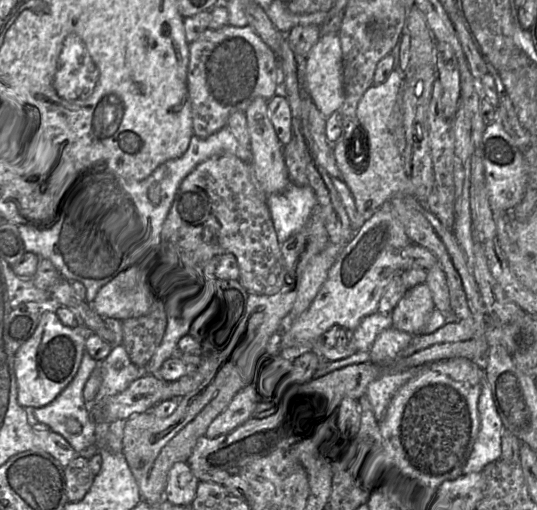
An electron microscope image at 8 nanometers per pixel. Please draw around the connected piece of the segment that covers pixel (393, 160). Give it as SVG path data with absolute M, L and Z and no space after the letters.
M395 69L386 82L373 85L365 92L357 107L357 117L363 131L358 136L358 128L354 129L349 155L345 131L334 144L337 167L353 195L357 211L365 220L368 220L394 195L414 195L414 185L407 176L401 152L388 127L389 120L398 105L398 94L404 78L405 72Z

